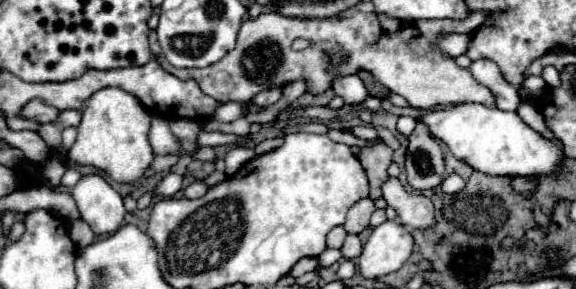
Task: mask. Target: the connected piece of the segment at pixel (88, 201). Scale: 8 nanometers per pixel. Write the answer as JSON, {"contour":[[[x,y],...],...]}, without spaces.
{"contour":[[[85,175],[71,189],[71,195],[81,211],[81,219],[85,219],[97,235],[115,233],[125,215],[123,197],[101,177],[101,175]]]}

